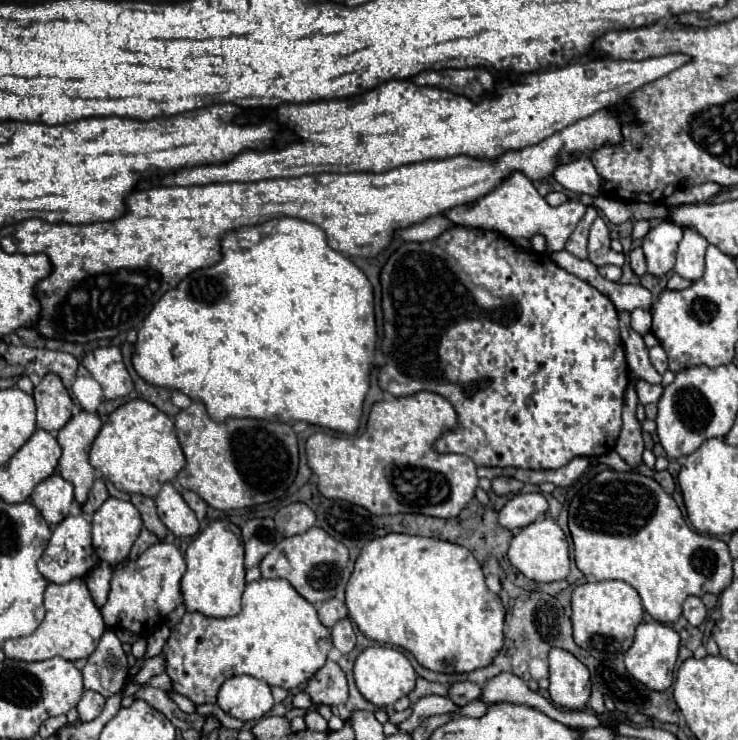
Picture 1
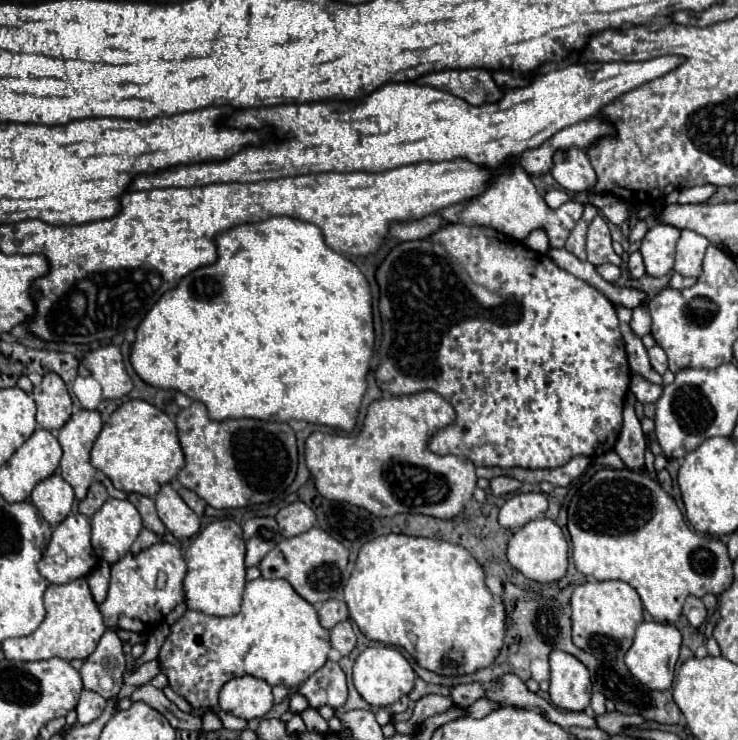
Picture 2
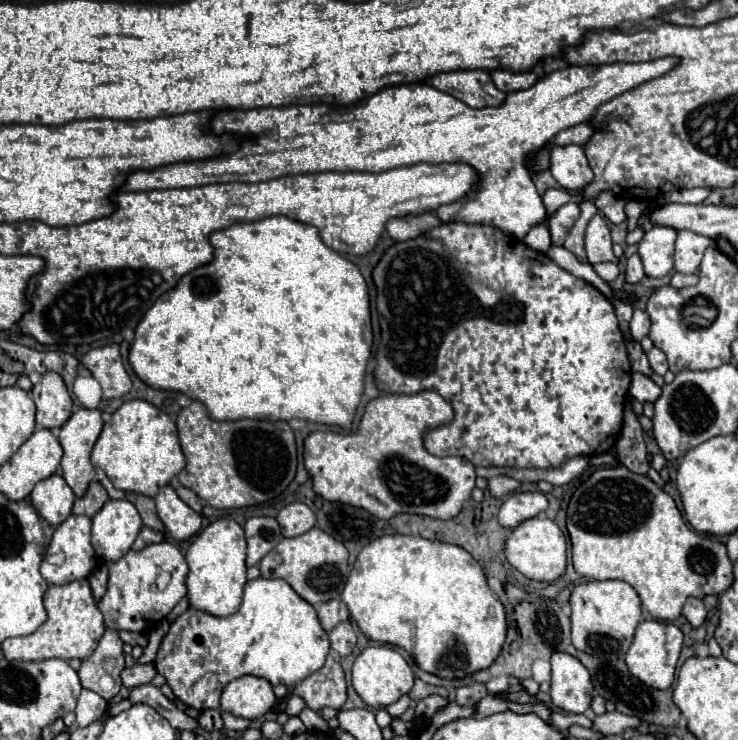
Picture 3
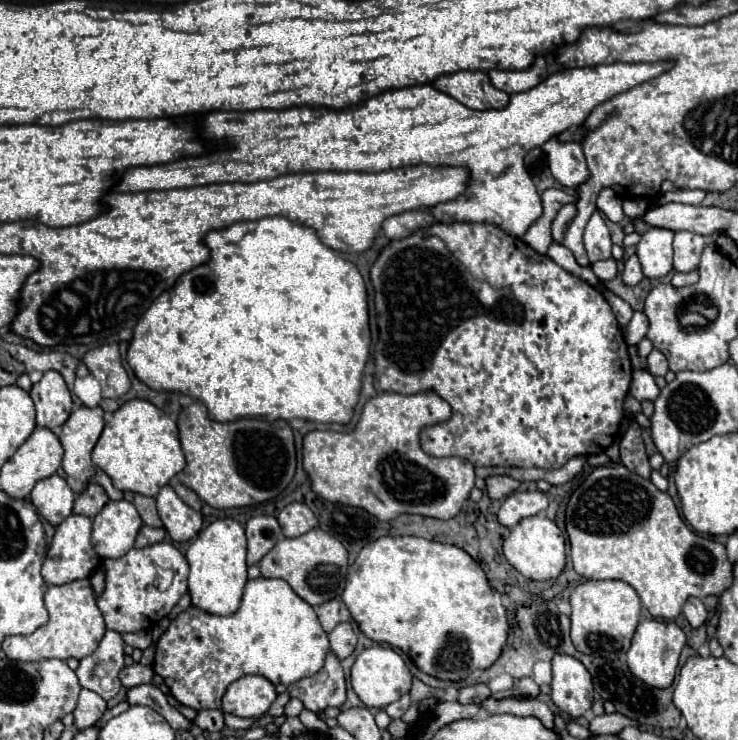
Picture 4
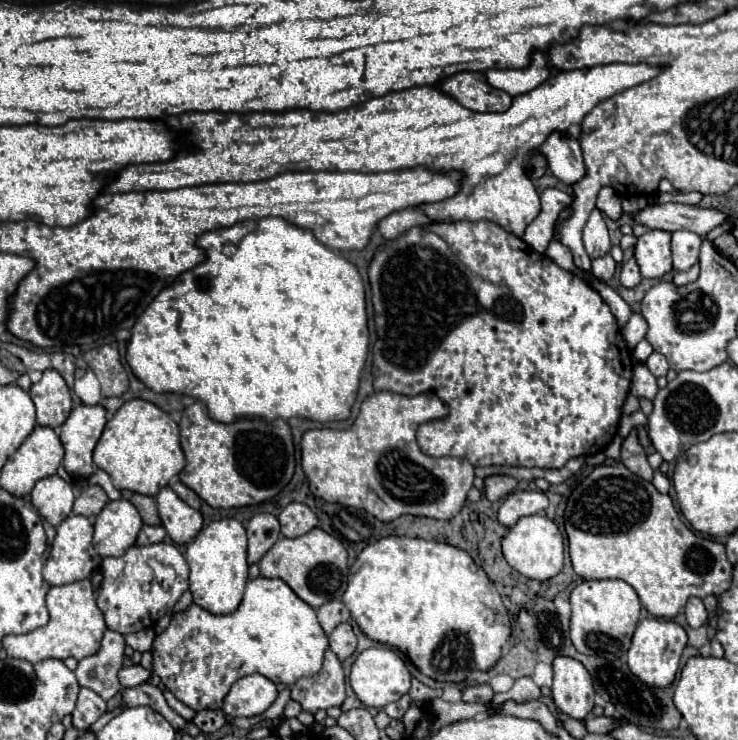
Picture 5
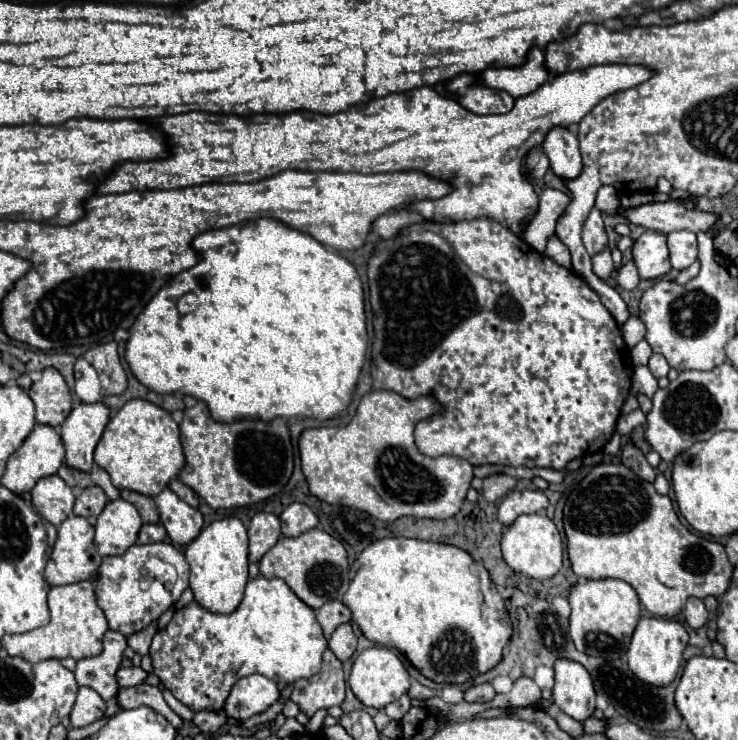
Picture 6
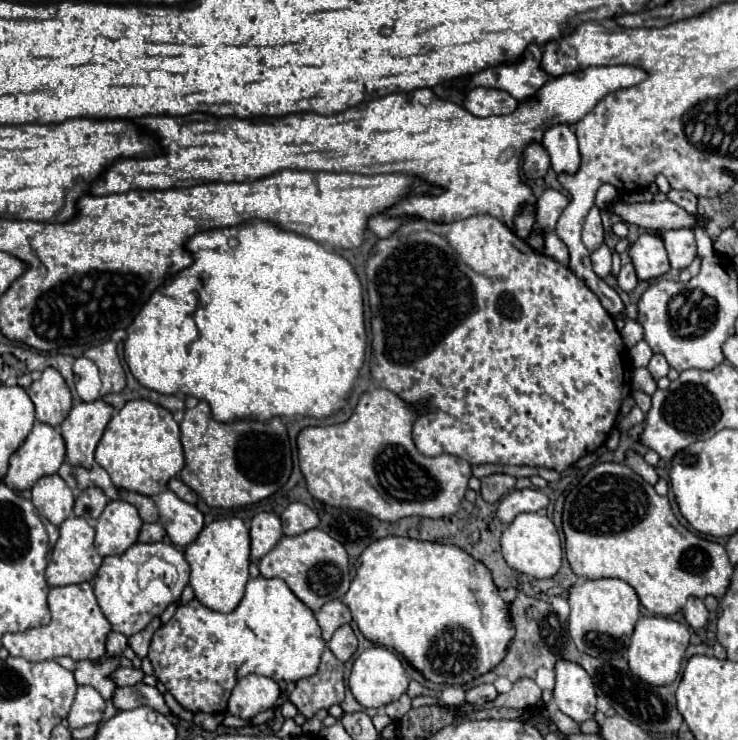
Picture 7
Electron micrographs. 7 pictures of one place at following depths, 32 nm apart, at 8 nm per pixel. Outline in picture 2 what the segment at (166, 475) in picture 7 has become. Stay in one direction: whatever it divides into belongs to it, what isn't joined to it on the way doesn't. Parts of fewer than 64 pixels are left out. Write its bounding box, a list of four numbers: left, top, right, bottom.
[90,400,184,498]

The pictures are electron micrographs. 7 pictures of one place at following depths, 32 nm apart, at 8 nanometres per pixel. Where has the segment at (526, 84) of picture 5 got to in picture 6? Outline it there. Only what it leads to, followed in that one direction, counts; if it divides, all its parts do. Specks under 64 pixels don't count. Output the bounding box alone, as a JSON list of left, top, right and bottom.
[476,46,548,98]

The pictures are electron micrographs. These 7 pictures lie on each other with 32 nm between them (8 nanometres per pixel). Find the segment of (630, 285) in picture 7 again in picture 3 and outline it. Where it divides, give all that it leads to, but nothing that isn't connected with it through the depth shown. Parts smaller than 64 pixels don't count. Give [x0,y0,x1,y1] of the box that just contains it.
[624,254,644,284]

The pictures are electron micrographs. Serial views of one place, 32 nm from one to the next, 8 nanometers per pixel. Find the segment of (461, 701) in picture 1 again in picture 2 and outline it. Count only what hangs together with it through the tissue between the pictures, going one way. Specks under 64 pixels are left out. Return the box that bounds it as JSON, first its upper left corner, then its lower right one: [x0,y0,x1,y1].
[452,684,486,708]

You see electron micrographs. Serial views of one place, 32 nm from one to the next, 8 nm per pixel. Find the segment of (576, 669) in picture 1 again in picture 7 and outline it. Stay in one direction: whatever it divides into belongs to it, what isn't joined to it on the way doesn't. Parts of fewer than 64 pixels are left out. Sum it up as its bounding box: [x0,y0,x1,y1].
[554,660,596,722]

